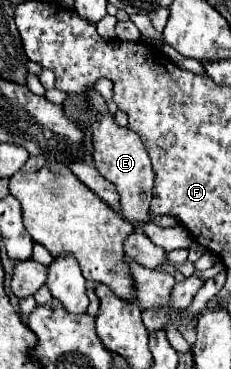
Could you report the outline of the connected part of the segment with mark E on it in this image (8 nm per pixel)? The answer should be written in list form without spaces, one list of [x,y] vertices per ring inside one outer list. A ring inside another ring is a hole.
[[[111,114],[99,116],[97,122],[93,122],[91,132],[93,132],[93,144],[95,144],[95,152],[93,152],[95,168],[99,170],[101,176],[105,176],[105,180],[109,180],[115,186],[119,194],[121,216],[129,220],[135,228],[141,228],[145,222],[153,220],[149,214],[149,202],[151,202],[153,176],[155,176],[151,168],[151,158],[141,138],[133,130],[117,126]]]

